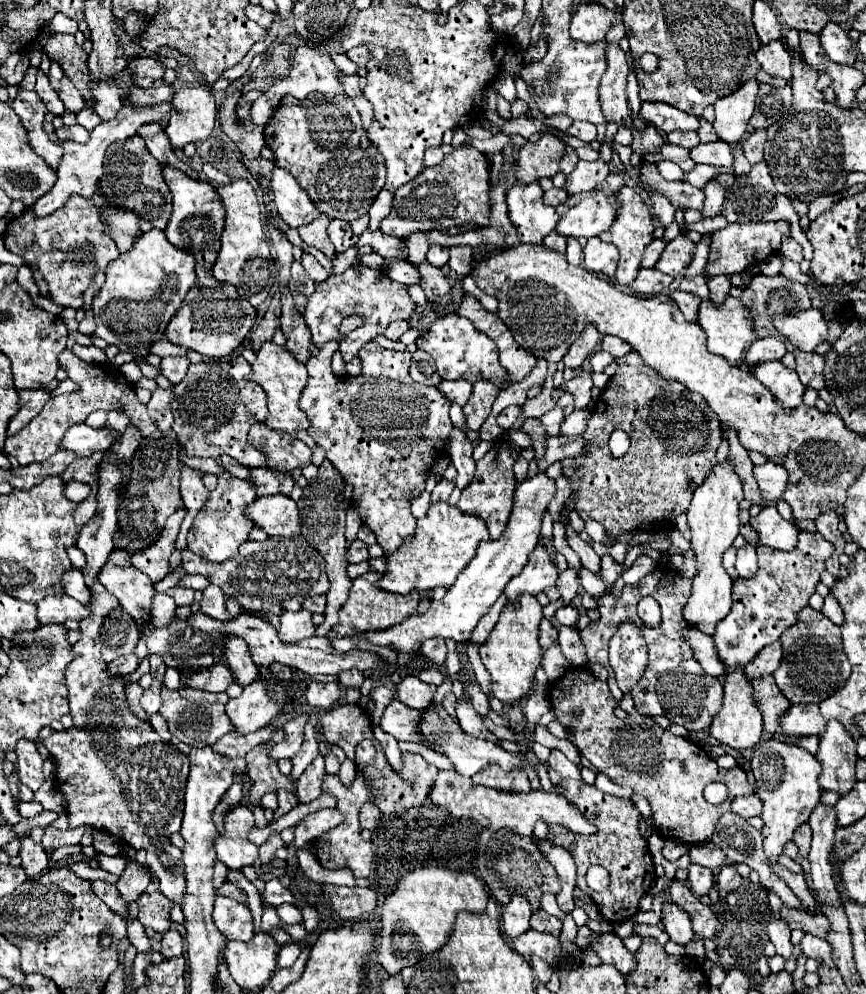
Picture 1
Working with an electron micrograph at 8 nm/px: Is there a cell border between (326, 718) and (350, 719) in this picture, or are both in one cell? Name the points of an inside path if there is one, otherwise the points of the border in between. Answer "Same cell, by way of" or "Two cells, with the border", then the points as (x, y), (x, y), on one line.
Same cell, by way of (338, 718)

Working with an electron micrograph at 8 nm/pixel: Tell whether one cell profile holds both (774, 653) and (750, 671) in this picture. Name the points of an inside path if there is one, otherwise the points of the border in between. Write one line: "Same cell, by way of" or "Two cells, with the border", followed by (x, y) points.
Same cell, by way of (766, 669)

